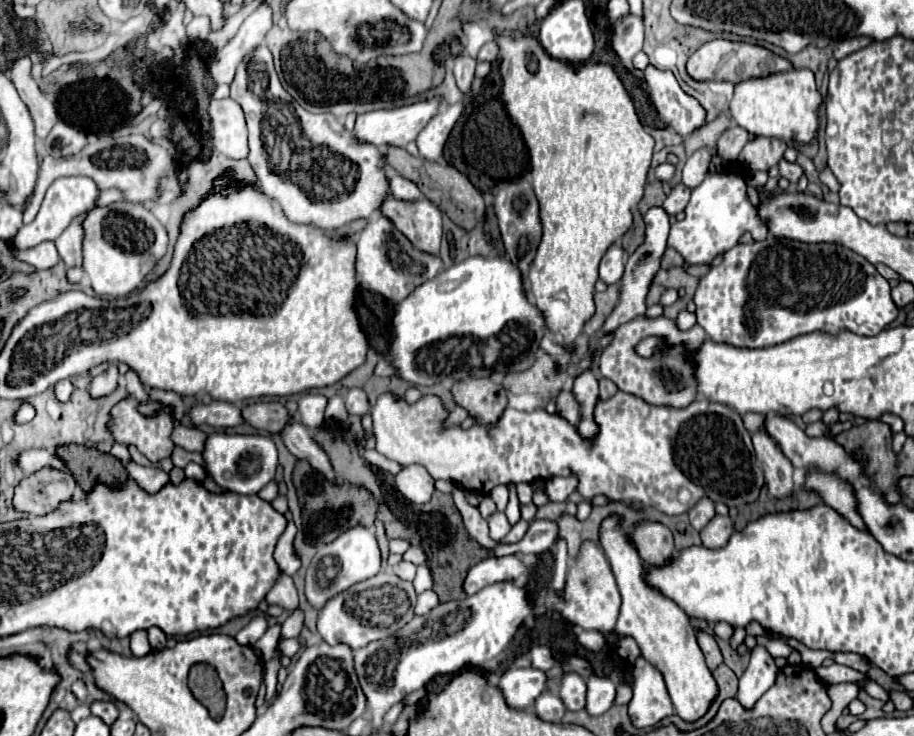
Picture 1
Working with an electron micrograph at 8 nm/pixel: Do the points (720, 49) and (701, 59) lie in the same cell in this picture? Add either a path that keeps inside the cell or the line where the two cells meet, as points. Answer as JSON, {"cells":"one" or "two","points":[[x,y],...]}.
{"cells":"one","points":[[712,59]]}

